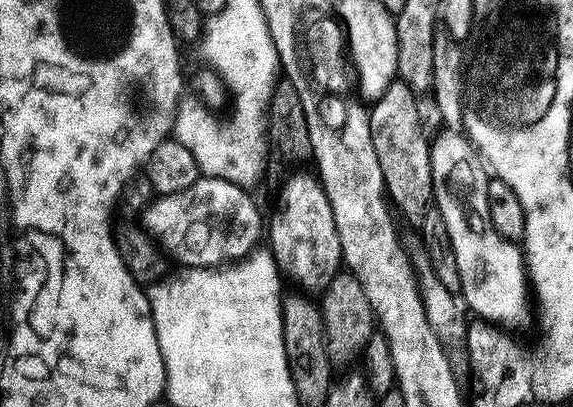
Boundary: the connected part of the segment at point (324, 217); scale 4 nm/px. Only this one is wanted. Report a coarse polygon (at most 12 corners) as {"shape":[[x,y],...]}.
{"shape":[[292,173],[280,189],[272,241],[319,290],[342,265],[323,185]]}

